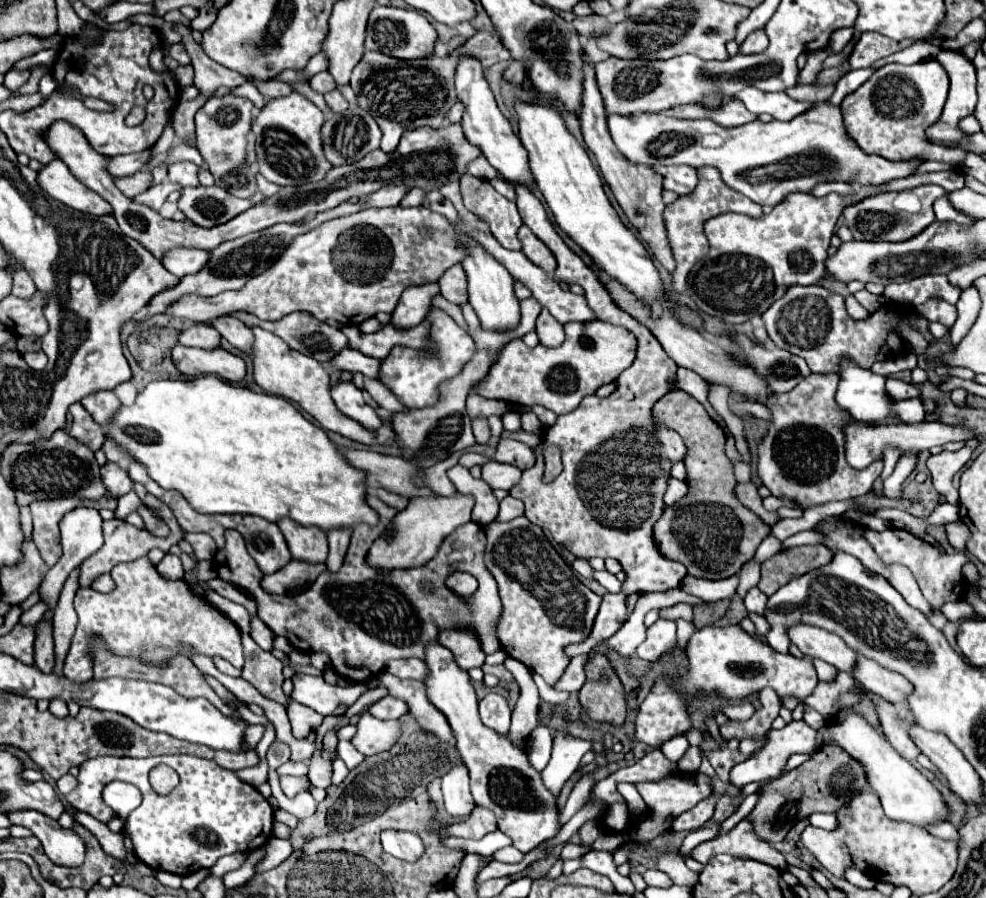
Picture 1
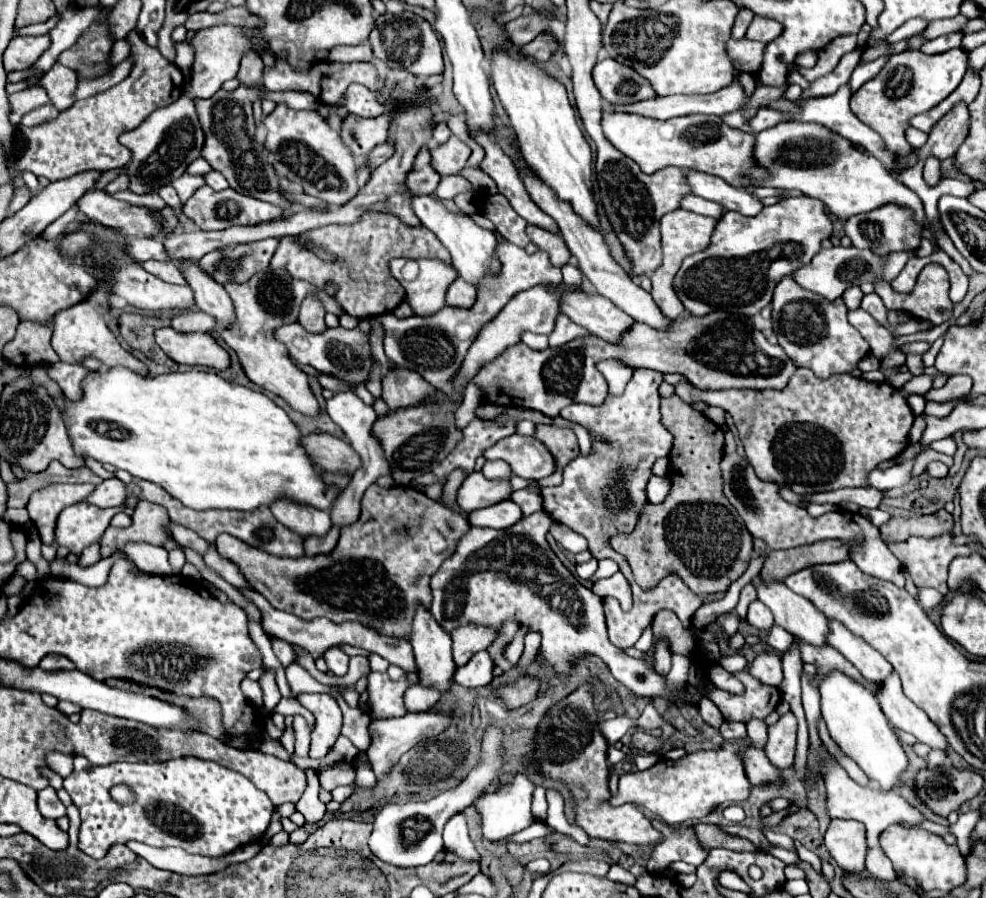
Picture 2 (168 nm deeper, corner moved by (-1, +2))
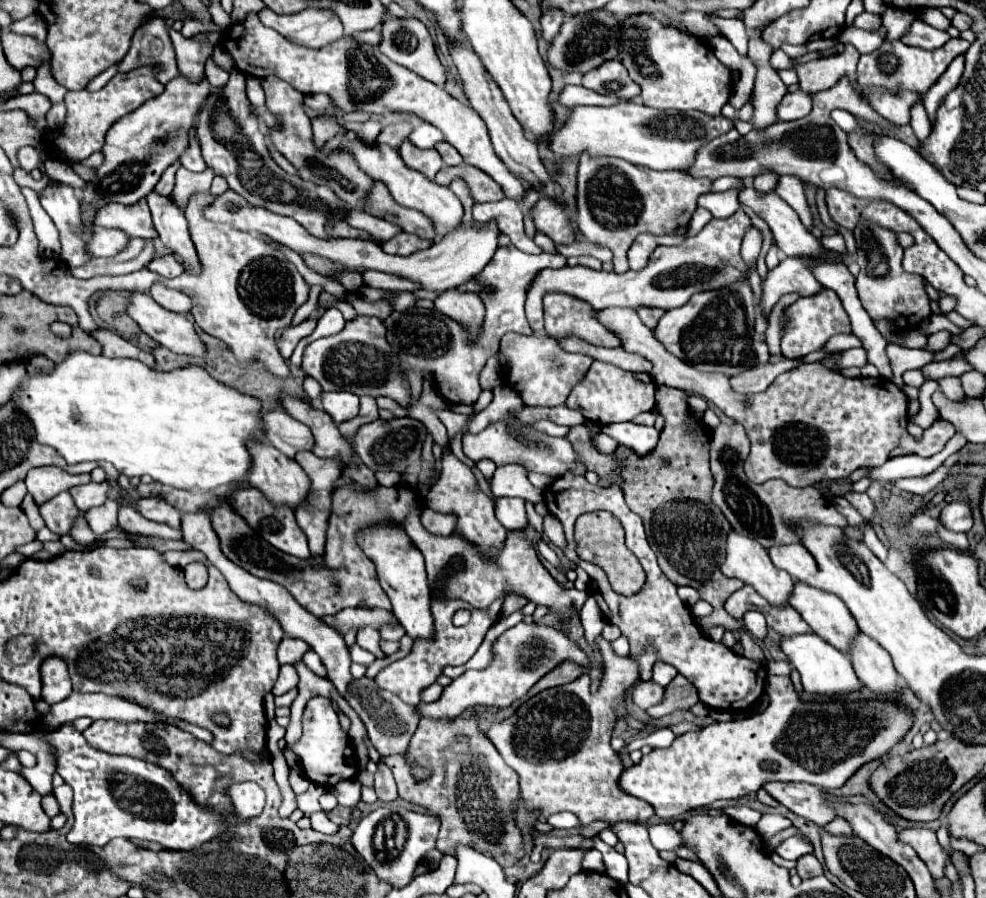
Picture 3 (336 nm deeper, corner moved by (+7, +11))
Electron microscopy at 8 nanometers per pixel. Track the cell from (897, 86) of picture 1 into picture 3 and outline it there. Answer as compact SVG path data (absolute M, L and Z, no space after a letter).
M950 38L942 48L936 50L922 50L922 48L910 48L904 42L884 42L880 48L876 48L870 54L862 54L858 60L858 84L862 88L882 88L890 94L898 90L910 90L910 92L928 92L930 86L944 74L944 70L950 66L950 62L966 52L970 48L970 42L962 38Z

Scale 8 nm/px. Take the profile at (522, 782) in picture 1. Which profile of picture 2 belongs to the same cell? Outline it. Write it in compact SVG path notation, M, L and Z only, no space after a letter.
M416 605L412 633L410 633L410 643L414 647L416 665L420 669L420 685L436 687L442 695L446 691L450 691L450 687L452 687L452 675L456 671L454 659L452 659L452 639L450 639L450 633L442 631L442 627L434 619L434 615L430 615L430 611L426 607L422 607L422 605Z

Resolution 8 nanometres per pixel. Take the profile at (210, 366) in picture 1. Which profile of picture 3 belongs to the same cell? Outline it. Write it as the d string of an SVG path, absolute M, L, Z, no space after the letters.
M134 292L128 300L128 314L138 322L142 332L154 338L160 346L186 356L206 356L208 348L194 330L194 324L182 314L160 308L150 296Z

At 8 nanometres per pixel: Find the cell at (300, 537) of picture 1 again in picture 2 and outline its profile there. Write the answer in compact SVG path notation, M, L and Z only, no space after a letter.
M280 499L270 505L274 517L286 525L288 529L296 531L300 537L308 535L326 535L330 529L330 513L320 511L310 505L300 505L290 499Z

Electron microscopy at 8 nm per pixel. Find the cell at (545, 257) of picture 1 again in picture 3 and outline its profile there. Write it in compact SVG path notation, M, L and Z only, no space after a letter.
M540 198L530 210L530 216L536 224L536 230L552 238L556 244L574 242L574 226L568 220L568 216L562 214L562 210L558 210L558 206L550 206L550 202Z

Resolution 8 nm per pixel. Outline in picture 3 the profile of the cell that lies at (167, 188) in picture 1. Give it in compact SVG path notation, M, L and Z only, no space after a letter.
M180 166L178 172L176 172L176 186L172 190L170 200L176 202L180 210L184 210L186 204L188 204L188 200L194 194L210 190L212 178L214 178L214 170L210 170L210 168L206 168L204 172L190 172L190 170L186 170L186 168Z

